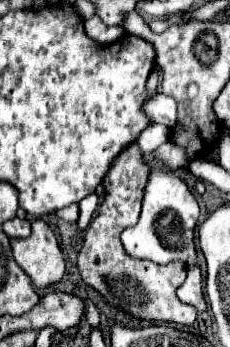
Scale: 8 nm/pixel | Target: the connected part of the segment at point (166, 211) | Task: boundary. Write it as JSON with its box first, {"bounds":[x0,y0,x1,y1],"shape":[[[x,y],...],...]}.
{"bounds":[121,165,199,265],"shape":[[[155,165],[151,167],[145,183],[139,223],[121,233],[123,249],[129,257],[135,259],[151,259],[155,263],[183,261],[185,265],[195,265],[197,255],[193,245],[193,231],[197,227],[197,217],[199,205],[195,195],[189,191],[185,179],[181,179],[175,171],[167,169],[165,165]]]}

